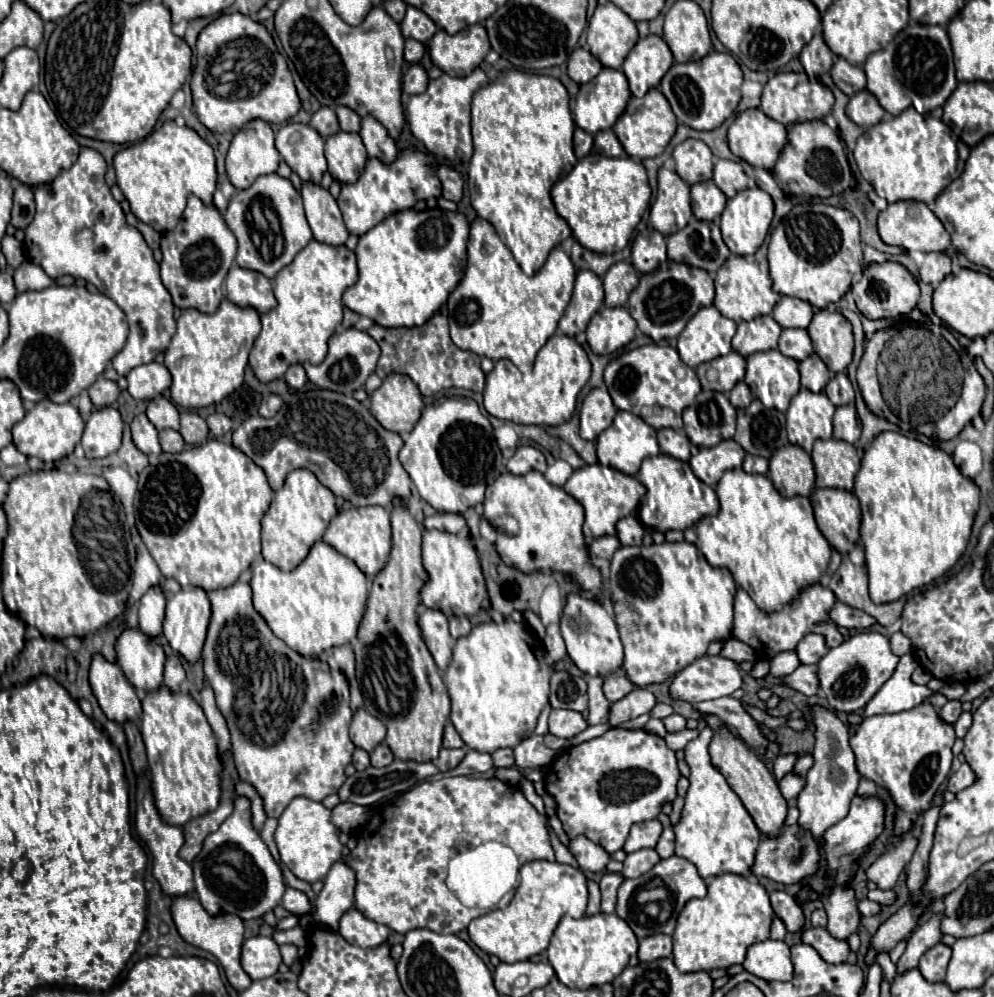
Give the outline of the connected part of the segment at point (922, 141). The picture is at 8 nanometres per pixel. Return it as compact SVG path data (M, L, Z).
M914 108L870 126L854 148L854 158L862 176L874 186L876 194L890 204L898 200L932 204L936 196L960 176L968 154L970 148L942 120L918 114Z

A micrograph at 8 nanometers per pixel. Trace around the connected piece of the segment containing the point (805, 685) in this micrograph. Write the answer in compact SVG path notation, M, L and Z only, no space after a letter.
M812 664L812 666L798 666L792 674L788 674L784 678L784 682L790 688L802 692L804 696L816 696L818 690L820 690L820 680L816 676L816 664Z

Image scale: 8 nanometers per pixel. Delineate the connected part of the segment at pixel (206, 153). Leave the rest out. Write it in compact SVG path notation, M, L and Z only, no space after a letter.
M166 120L162 128L154 130L150 136L146 136L142 142L136 142L124 150L120 150L114 156L114 168L116 168L116 178L122 194L130 202L132 212L136 214L138 220L144 224L150 224L158 232L172 230L182 216L186 208L186 198L188 194L196 194L206 206L212 204L212 194L216 190L216 160L214 160L214 150L212 146L198 136L196 130L188 126L178 126L174 120Z

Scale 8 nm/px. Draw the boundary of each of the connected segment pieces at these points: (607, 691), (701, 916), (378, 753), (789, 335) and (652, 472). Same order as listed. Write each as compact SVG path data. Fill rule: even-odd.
M608 674L606 678L604 678L604 686L602 686L602 690L604 690L604 696L610 700L610 702L618 702L618 700L622 700L628 692L632 692L632 684L630 684L630 680L626 678L626 676L622 676L622 674Z
M718 874L708 884L708 894L688 900L676 920L672 956L676 968L680 972L708 972L742 964L748 946L770 936L772 916L768 892L756 880L740 874Z
M380 744L370 752L370 760L372 760L372 766L382 768L382 766L388 766L394 760L394 756L386 744Z
M784 328L778 342L778 350L784 356L794 358L796 362L802 362L812 354L812 342L808 332L802 328Z
M666 454L650 456L648 460L642 462L638 480L646 488L644 500L640 500L640 506L638 506L638 518L644 526L652 530L658 530L658 532L686 530L688 526L694 526L700 518L712 516L718 512L716 492L712 492L710 486L700 482L692 474L690 464L684 464L682 460L676 460Z

